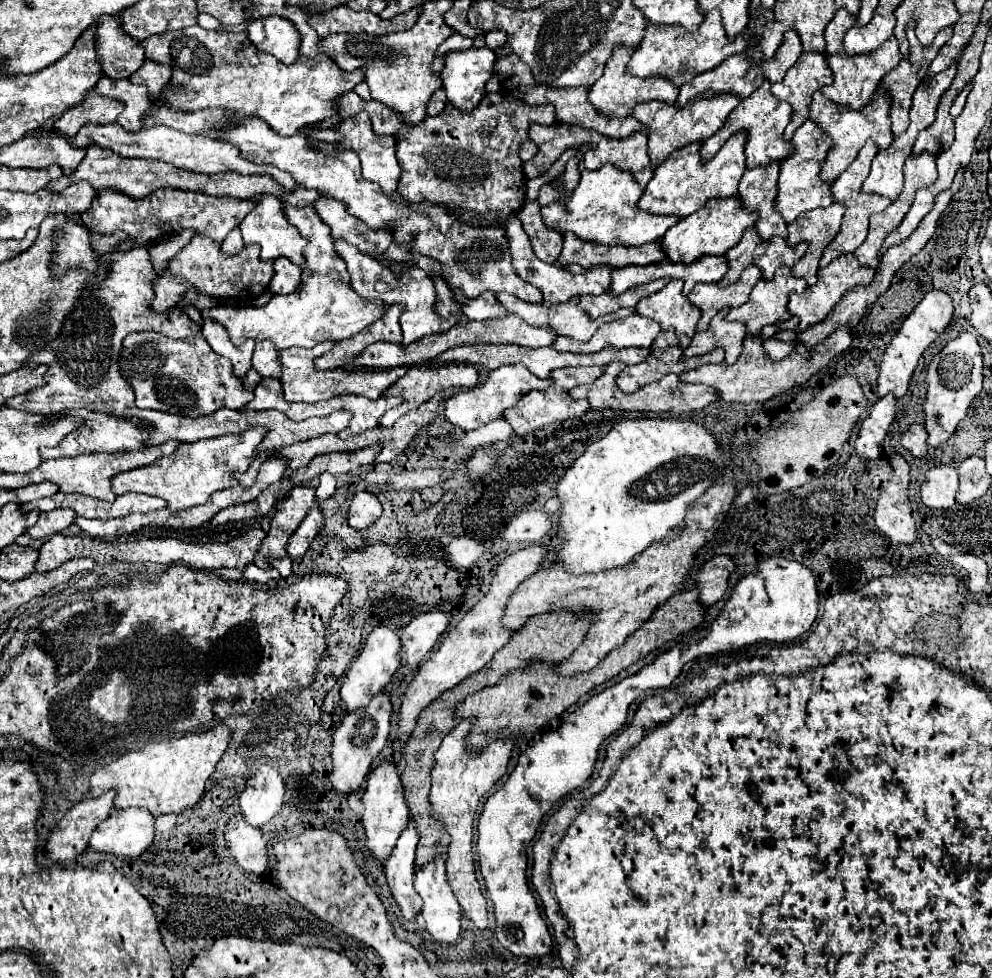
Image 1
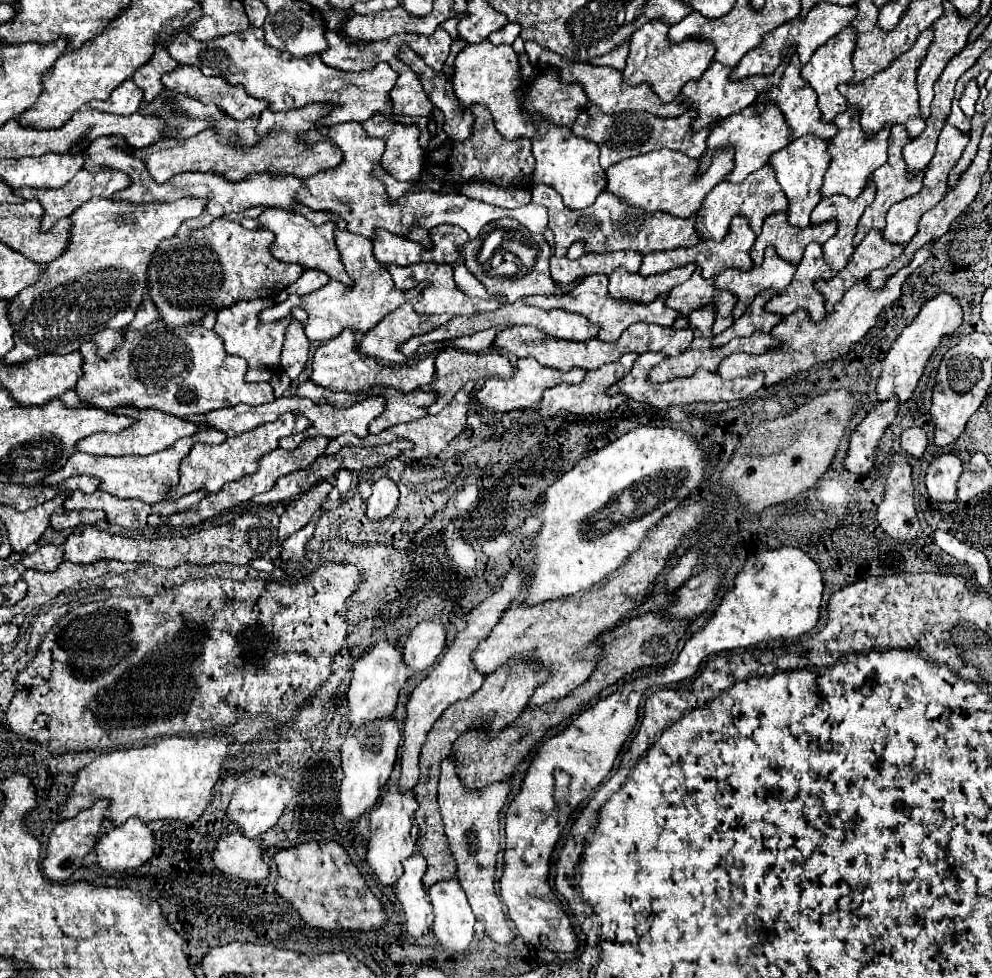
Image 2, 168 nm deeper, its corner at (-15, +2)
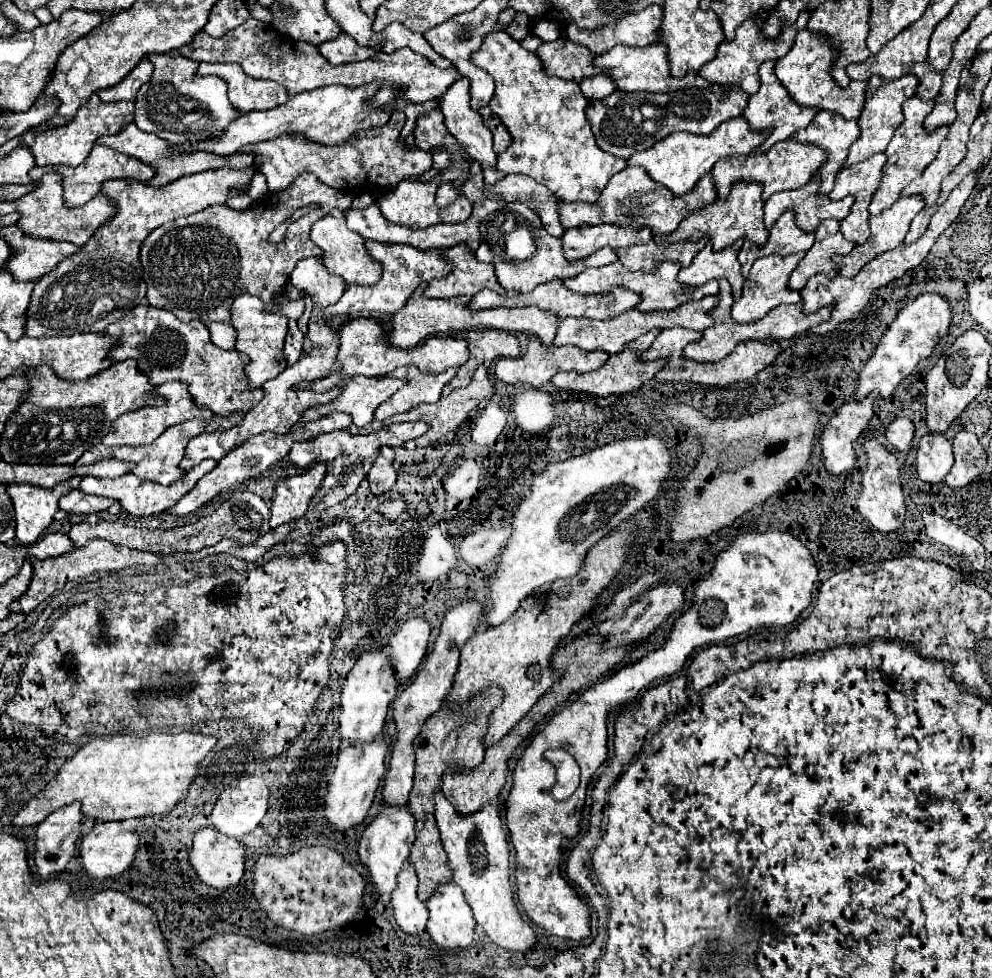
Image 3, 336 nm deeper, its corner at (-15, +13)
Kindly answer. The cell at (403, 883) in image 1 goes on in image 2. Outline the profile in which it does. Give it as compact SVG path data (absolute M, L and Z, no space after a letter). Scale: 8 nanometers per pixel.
M415 852L411 858L403 862L403 868L405 872L395 884L395 894L405 912L407 934L419 938L425 932L429 932L433 924L431 904L427 900L427 890L423 890L423 882L421 882L425 874L425 860L423 856L419 856L419 852Z

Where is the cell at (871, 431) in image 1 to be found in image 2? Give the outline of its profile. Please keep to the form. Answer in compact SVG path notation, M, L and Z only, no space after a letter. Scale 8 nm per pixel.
M891 398L879 402L869 410L867 418L855 426L849 434L849 450L843 460L843 468L855 474L867 474L875 462L875 446L883 436L885 428L893 422L899 408L899 400Z

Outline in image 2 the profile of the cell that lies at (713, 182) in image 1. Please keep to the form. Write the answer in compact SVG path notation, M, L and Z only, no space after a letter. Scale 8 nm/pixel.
M755 104L745 108L743 112L737 112L735 116L729 116L727 120L723 120L713 132L711 136L707 138L707 154L701 162L701 172L705 172L709 168L709 156L721 148L721 146L727 146L731 144L735 148L735 170L727 176L727 180L731 182L739 182L739 180L745 180L751 172L759 170L763 164L769 162L769 156L775 154L779 148L785 148L787 144L791 142L789 138L789 126L787 122L783 120L783 112L779 112L777 104L765 104L763 112L757 112L755 110Z

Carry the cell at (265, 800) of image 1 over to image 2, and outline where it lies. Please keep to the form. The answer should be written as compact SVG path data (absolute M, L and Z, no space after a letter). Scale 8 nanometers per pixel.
M261 776L261 778L253 778L247 784L241 784L233 796L231 802L225 810L225 818L231 824L237 824L239 830L247 836L247 838L257 838L263 832L267 832L269 828L273 828L279 820L279 816L283 814L287 802L293 798L293 790L291 790L291 782L283 776Z

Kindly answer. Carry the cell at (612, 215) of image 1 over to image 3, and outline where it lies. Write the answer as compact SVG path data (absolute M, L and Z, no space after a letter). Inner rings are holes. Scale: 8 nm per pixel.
M741 117L725 121L723 125L719 125L719 129L715 129L711 135L693 135L693 133L671 133L669 137L665 137L663 141L655 143L651 149L633 153L627 159L629 167L643 167L647 171L647 175L667 187L673 195L683 197L687 195L695 183L707 175L711 171L711 167L719 161L719 159L727 159L727 157L747 157L755 147L759 147L765 141L763 133L751 133L751 129L747 129L747 121L743 121ZM685 141L691 141L691 149Z

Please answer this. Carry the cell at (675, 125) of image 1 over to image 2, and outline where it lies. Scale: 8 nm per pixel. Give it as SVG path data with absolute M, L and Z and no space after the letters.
M791 50L791 52L785 56L785 60L777 66L777 70L771 74L771 78L767 78L767 76L747 76L747 78L739 80L739 82L733 82L733 80L731 80L733 68L723 66L721 62L711 64L711 66L707 68L705 76L701 76L699 80L689 82L689 84L683 86L683 90L681 90L681 92L693 102L691 108L699 112L697 120L693 122L693 126L695 126L697 130L707 128L707 126L709 126L711 122L715 122L719 116L721 116L721 120L723 120L723 118L727 118L727 116L731 116L731 114L741 112L743 108L751 106L751 104L757 100L759 94L763 94L765 90L769 90L773 84L777 84L777 82L781 80L781 76L783 76L783 72L785 72L785 68L787 68L787 60L789 60L789 56L791 56L793 52L795 52L795 50Z

